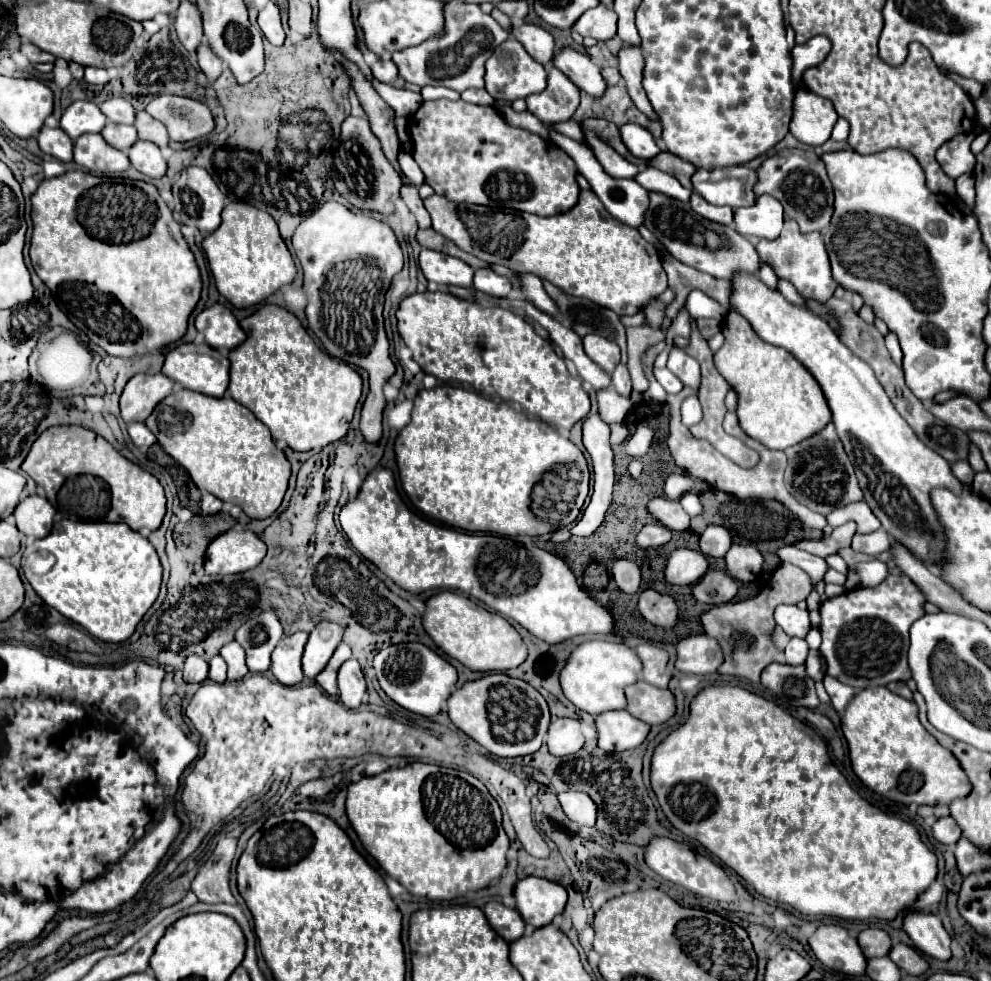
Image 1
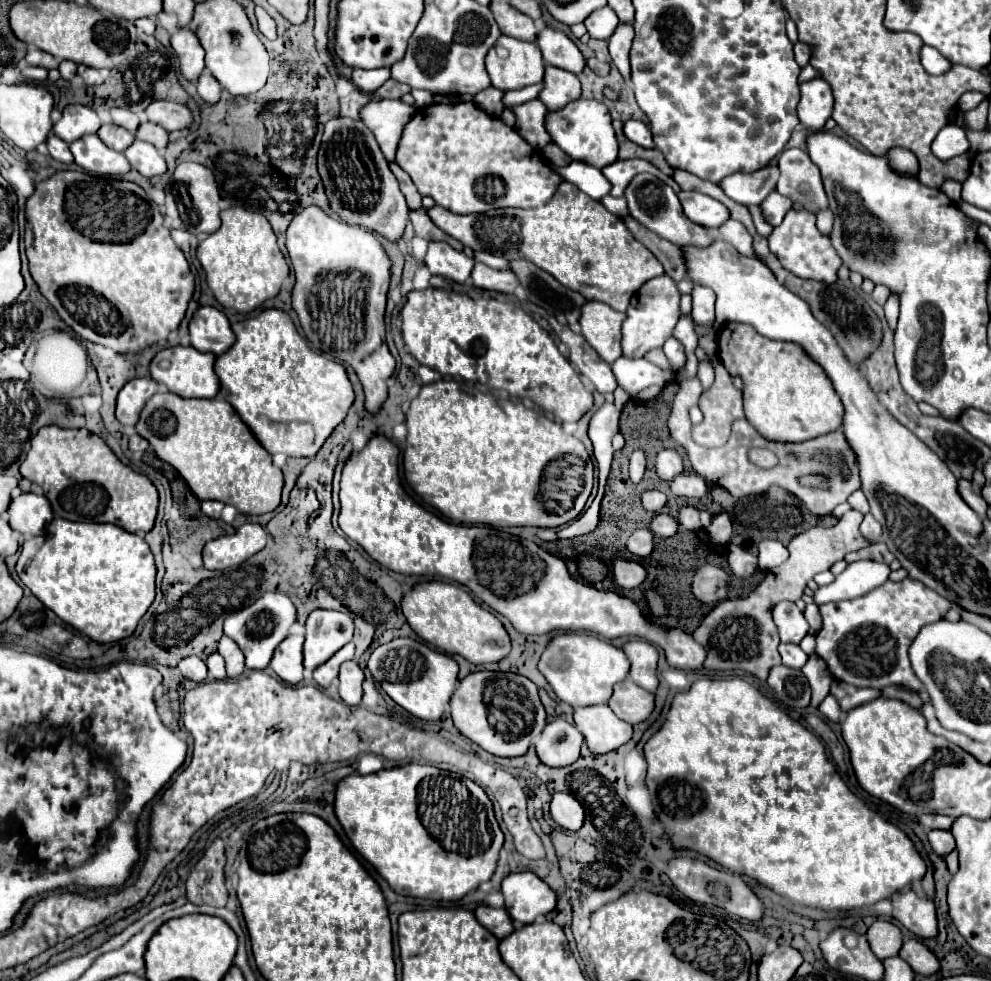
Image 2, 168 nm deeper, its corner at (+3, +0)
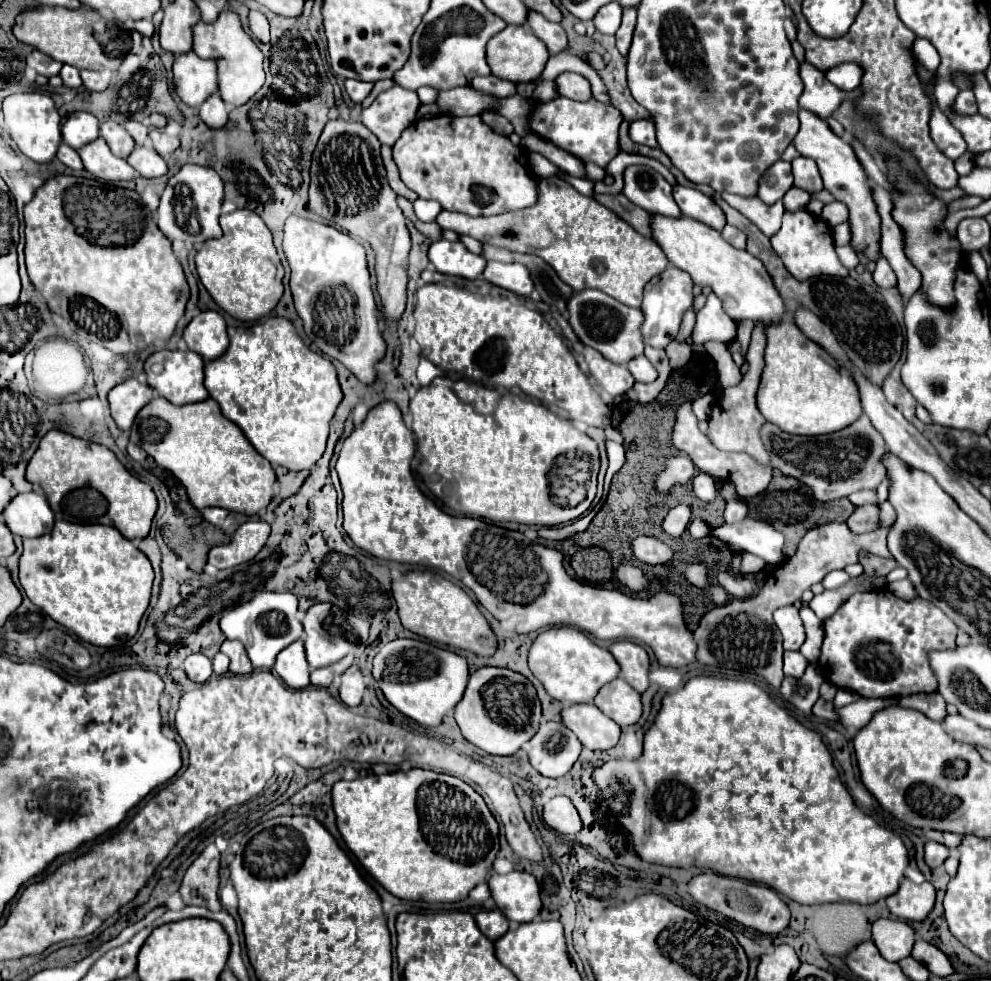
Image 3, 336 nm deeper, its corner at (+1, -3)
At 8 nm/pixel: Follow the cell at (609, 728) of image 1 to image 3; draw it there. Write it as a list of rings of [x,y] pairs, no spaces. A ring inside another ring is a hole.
[[[594,703],[566,705],[562,709],[564,725],[576,733],[580,743],[592,751],[606,751],[620,739],[620,727],[606,717]]]

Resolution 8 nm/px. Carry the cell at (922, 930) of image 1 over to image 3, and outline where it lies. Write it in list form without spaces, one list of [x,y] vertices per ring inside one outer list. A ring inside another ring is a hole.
[[[904,879],[900,889],[886,897],[890,913],[904,921],[922,921],[934,909],[936,891],[930,883],[914,885],[910,879]]]

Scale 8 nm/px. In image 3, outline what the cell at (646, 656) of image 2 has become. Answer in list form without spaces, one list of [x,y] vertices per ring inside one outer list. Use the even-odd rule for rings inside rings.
[[[616,641],[610,647],[610,653],[618,659],[622,667],[622,679],[628,681],[638,693],[644,693],[650,685],[648,671],[650,671],[650,659],[642,645],[632,641]]]

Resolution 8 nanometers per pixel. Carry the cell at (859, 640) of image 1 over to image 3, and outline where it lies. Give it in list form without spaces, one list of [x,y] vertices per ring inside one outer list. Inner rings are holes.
[[[886,589],[854,593],[824,621],[824,643],[818,667],[826,681],[836,687],[852,689],[862,697],[934,693],[936,677],[932,675],[926,653],[954,647],[956,633],[956,623],[922,597],[904,601]]]

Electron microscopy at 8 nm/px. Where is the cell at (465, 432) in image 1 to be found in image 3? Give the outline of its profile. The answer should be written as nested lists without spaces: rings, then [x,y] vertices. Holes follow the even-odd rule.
[[[436,377],[428,387],[416,393],[410,401],[410,411],[414,417],[416,451],[420,453],[416,471],[426,487],[458,515],[554,527],[578,519],[596,495],[596,475],[600,469],[596,443],[586,433],[574,429],[568,419],[550,413],[544,405],[524,401],[510,393],[500,395],[494,389],[464,379],[452,381],[450,377]],[[446,485],[456,489],[456,499],[444,493]]]

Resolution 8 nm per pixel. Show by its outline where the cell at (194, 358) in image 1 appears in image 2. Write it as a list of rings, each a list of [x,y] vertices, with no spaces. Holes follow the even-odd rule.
[[[172,346],[160,350],[150,362],[150,374],[158,384],[164,384],[172,394],[180,398],[214,398],[218,394],[218,378],[214,372],[216,356],[210,352],[198,352],[192,346]]]

